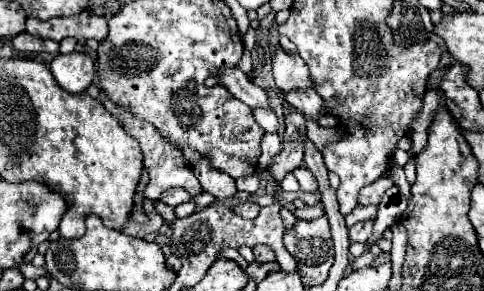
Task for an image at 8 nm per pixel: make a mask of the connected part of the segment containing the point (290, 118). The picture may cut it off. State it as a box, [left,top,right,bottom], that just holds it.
[270,107,306,183]

